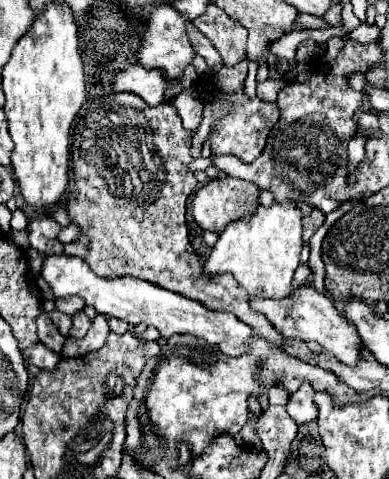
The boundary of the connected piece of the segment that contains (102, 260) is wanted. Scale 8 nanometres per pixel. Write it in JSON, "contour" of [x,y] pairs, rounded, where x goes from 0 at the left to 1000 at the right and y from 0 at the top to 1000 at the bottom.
{"contour":[[[316,192],[280,196],[234,209],[208,225],[198,251],[188,255],[183,284],[183,330],[188,330],[188,376],[193,388],[172,401],[172,447],[183,468],[203,472],[203,489],[229,493],[229,518],[219,547],[249,576],[311,580],[347,576],[434,601],[465,618],[496,622],[537,647],[594,651],[630,676],[640,676],[661,701],[692,714],[733,714],[733,706],[692,676],[692,668],[650,651],[640,639],[640,614],[599,585],[589,572],[537,576],[527,568],[527,543],[512,539],[486,505],[486,484],[476,468],[476,422],[481,409],[506,392],[501,367],[481,355],[491,338],[491,276],[465,263],[465,246],[445,217],[409,217],[388,225],[357,200]]]}

